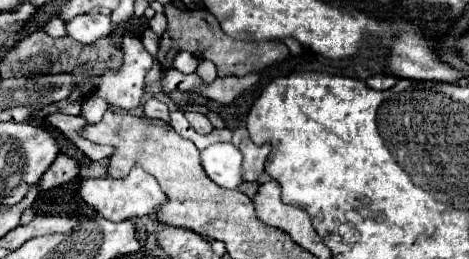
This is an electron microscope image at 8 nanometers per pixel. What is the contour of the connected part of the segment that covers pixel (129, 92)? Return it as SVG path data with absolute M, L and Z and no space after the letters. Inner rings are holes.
M126 35L126 57L118 71L106 69L98 77L96 97L104 99L110 107L124 111L136 109L144 95L144 77L152 67L152 55L144 49L142 41Z

